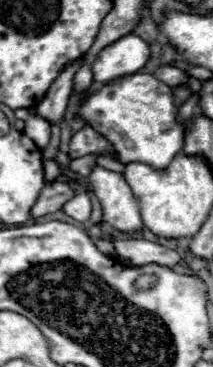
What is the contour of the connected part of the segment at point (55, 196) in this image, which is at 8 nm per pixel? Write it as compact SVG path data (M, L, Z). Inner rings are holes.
M64 181L46 183L46 187L42 189L36 205L32 207L32 215L42 217L46 213L54 213L54 211L62 209L64 203L70 201L72 197L74 197L74 189L68 183L64 183Z

